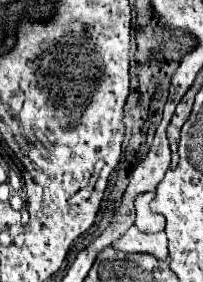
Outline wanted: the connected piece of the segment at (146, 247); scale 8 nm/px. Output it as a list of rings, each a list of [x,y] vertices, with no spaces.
[[[134,225],[112,247],[118,249],[118,251],[126,251],[126,253],[150,253],[158,259],[168,257],[168,241],[166,241],[164,231],[142,233]]]

